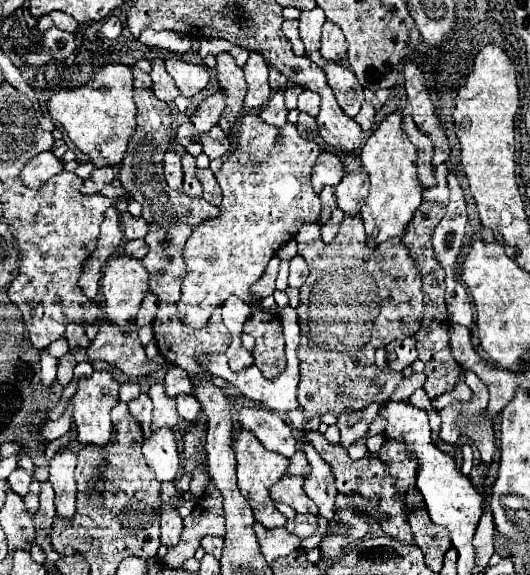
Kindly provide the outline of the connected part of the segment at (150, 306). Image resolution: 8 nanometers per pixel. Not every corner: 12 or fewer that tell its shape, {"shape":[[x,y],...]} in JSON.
{"shape":[[149,292],[137,314],[137,328],[151,326],[157,298]]}

